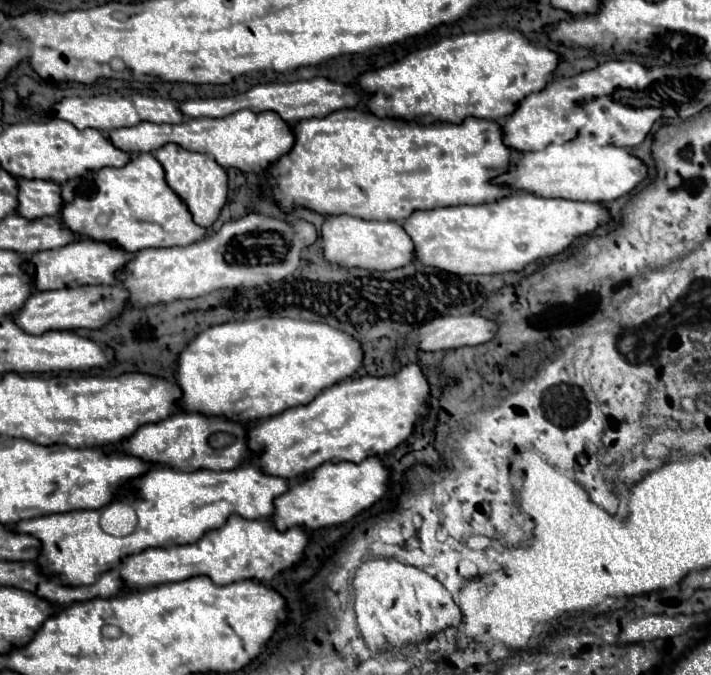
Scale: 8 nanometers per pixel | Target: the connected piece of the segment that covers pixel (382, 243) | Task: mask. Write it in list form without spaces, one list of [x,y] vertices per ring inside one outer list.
[[[351,215],[327,217],[321,225],[323,259],[339,267],[357,267],[367,271],[391,271],[413,261],[413,241],[395,221],[365,221]]]

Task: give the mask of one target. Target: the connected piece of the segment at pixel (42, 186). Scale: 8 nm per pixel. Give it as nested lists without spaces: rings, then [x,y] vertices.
[[[19,179],[17,187],[19,187],[17,215],[25,219],[39,219],[39,217],[55,217],[59,213],[61,189],[57,183]]]

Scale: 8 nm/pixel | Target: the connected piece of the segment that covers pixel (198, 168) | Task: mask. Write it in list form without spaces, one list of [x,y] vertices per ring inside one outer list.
[[[173,143],[157,149],[153,153],[153,157],[163,165],[167,185],[187,205],[193,221],[199,227],[203,227],[203,229],[209,231],[213,227],[213,223],[217,221],[217,217],[219,217],[225,201],[227,201],[227,173],[225,173],[225,169],[219,167],[213,157],[185,151],[179,145],[173,145]]]

